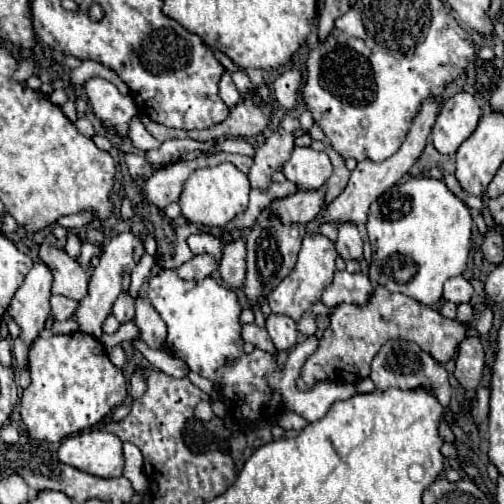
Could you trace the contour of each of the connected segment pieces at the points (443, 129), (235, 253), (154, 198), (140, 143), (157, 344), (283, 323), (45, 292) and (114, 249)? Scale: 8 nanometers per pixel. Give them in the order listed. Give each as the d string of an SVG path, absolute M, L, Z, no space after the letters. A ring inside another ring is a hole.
M458 92L450 96L436 118L432 128L432 144L440 154L454 156L458 146L472 136L478 126L482 112L474 96L468 92Z
M242 238L226 242L218 270L226 284L230 284L236 290L242 288L246 276L246 242Z
M220 152L216 156L198 156L198 160L188 160L188 162L174 162L168 164L166 168L156 170L144 184L142 196L156 206L158 210L164 210L168 204L178 202L178 196L182 192L182 186L186 182L186 178L196 170L196 168L204 168L204 166L214 166L214 164L222 164L222 162L232 162L236 168L240 168L242 172L248 172L252 166L252 158L250 156L240 156L240 154L226 154Z
M134 116L130 122L128 122L128 140L132 142L134 148L138 150L156 150L160 148L160 140L156 140L148 130L146 126L142 124L140 116Z
M146 296L134 298L136 306L136 326L140 328L140 340L144 340L150 348L162 348L166 340L166 324L162 322L160 314L150 306L150 300Z
M270 314L266 316L266 330L274 342L274 346L280 350L290 350L298 340L296 322L290 316L284 314Z
M38 260L26 274L22 286L16 290L8 306L8 312L12 314L14 322L22 328L20 338L28 346L44 328L44 322L50 314L50 304L48 304L50 286L52 286L52 270Z
M132 232L116 234L114 238L110 238L110 242L104 244L104 254L100 258L100 264L94 268L92 278L90 278L88 296L80 302L80 306L76 310L76 318L80 322L82 332L86 332L94 338L102 336L102 324L112 314L112 306L122 292L122 276L130 274L142 256L144 256L144 246Z

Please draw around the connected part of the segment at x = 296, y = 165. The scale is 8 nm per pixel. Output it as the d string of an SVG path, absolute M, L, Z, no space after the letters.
M296 146L286 166L282 166L284 176L296 182L302 190L320 188L332 174L332 164L326 152L312 150L310 146Z

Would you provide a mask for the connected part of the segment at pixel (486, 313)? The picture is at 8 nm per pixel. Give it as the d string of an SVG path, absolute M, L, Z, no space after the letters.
M490 304L482 310L482 314L480 314L480 320L478 320L476 328L478 328L478 332L480 332L480 334L486 334L486 332L492 328L492 308L490 308Z

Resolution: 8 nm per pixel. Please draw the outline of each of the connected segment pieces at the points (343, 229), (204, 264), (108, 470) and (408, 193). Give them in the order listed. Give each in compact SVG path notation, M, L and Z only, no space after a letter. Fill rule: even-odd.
M342 222L338 226L338 240L336 240L336 252L344 260L360 260L362 258L362 238L354 222Z
M202 254L202 256L194 256L192 260L178 266L176 274L182 280L202 280L202 278L210 276L214 270L216 270L216 260L208 254Z
M88 430L64 438L58 448L58 458L68 466L102 478L122 476L124 468L120 438L102 430Z
M410 178L392 186L370 206L366 226L374 250L374 258L370 262L370 280L388 288L390 292L400 292L420 304L434 306L442 300L442 284L466 270L472 244L472 214L470 208L458 200L442 180Z

